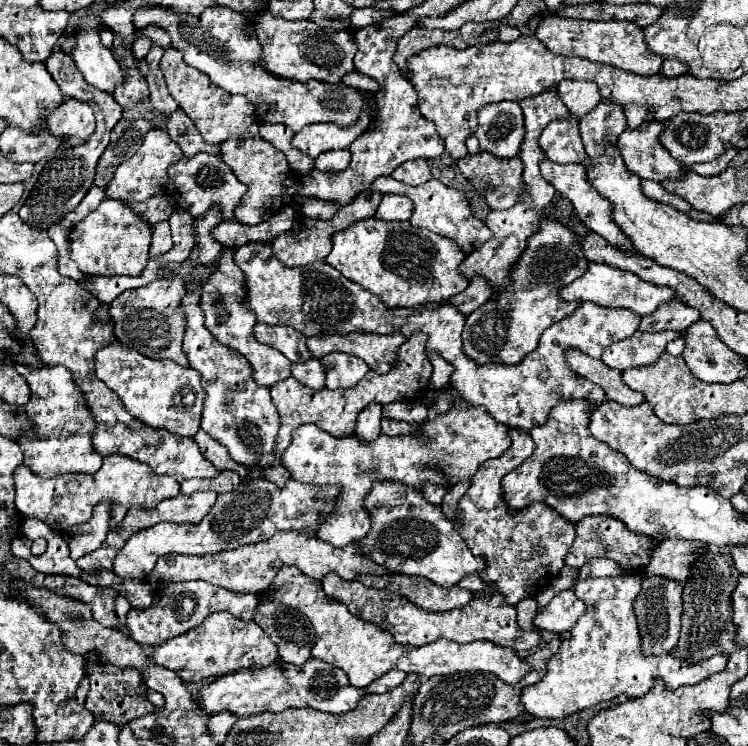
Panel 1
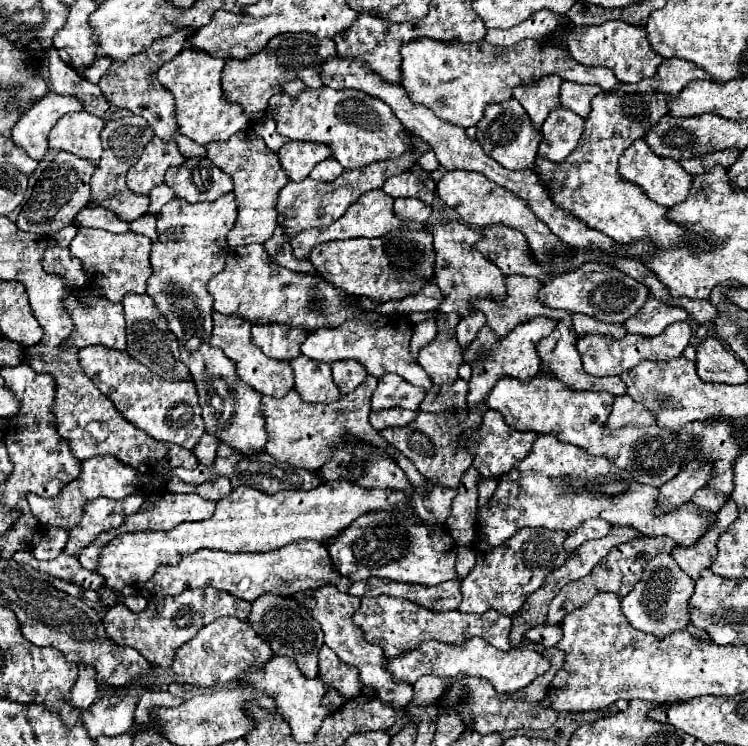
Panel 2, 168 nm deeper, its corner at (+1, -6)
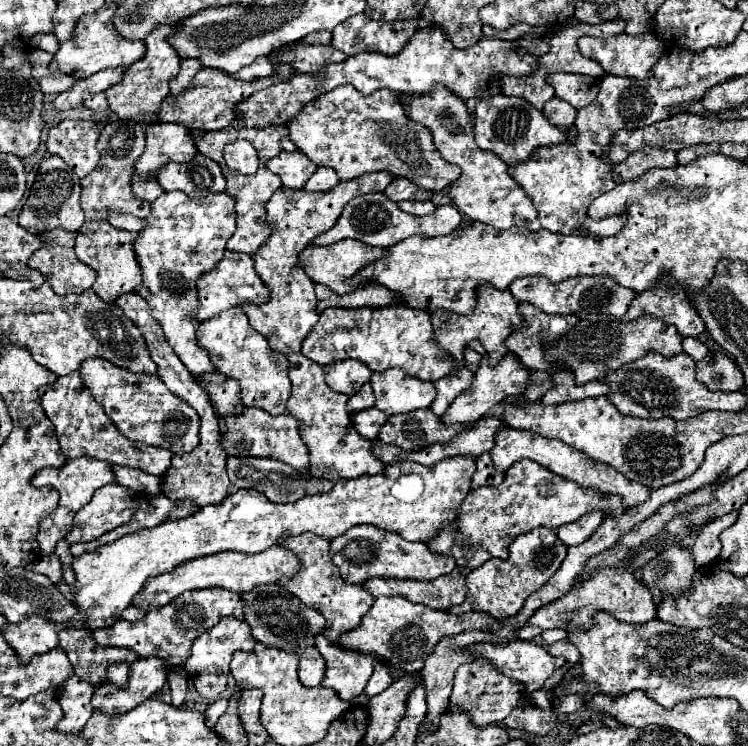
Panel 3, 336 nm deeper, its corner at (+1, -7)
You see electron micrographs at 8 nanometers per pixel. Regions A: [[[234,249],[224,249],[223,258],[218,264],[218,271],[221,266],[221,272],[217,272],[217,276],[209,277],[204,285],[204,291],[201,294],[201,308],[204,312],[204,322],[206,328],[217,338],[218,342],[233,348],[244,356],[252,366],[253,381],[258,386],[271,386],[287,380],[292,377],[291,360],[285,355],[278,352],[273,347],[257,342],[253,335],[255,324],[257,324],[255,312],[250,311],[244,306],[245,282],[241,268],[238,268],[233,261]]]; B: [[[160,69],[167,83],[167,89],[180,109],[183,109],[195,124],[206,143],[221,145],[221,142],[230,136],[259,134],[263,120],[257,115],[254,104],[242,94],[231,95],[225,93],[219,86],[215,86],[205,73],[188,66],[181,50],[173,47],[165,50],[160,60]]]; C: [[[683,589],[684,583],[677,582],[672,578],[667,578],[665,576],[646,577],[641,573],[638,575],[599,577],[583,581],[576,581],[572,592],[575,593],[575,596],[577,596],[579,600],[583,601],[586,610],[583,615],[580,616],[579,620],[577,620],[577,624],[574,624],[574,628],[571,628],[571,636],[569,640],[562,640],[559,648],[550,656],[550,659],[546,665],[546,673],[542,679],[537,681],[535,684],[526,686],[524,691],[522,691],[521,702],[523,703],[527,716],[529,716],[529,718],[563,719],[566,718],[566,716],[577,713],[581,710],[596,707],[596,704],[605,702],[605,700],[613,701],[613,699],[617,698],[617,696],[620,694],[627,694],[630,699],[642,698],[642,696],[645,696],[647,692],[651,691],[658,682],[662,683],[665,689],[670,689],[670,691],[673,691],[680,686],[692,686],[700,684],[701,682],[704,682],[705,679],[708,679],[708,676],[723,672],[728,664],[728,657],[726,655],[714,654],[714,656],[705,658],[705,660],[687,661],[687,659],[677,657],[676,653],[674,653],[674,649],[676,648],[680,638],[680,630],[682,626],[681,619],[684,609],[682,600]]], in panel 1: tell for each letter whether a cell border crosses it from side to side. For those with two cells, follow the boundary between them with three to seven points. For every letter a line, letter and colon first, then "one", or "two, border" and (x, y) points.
A: one
B: one
C: two, border (644, 576), (632, 604), (641, 638), (641, 648), (644, 652), (654, 654), (673, 651)

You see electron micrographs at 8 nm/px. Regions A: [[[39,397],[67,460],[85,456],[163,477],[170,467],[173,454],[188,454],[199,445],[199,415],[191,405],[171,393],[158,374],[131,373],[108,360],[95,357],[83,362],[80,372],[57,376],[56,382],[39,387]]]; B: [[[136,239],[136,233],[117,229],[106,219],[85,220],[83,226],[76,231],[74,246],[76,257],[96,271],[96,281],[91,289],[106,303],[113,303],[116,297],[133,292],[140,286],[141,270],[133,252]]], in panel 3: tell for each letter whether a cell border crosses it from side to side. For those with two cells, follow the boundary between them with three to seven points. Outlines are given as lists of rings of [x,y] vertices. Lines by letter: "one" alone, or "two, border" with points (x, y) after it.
A: two, border (79, 372), (81, 383), (124, 435), (131, 441), (168, 449), (172, 454)
B: one

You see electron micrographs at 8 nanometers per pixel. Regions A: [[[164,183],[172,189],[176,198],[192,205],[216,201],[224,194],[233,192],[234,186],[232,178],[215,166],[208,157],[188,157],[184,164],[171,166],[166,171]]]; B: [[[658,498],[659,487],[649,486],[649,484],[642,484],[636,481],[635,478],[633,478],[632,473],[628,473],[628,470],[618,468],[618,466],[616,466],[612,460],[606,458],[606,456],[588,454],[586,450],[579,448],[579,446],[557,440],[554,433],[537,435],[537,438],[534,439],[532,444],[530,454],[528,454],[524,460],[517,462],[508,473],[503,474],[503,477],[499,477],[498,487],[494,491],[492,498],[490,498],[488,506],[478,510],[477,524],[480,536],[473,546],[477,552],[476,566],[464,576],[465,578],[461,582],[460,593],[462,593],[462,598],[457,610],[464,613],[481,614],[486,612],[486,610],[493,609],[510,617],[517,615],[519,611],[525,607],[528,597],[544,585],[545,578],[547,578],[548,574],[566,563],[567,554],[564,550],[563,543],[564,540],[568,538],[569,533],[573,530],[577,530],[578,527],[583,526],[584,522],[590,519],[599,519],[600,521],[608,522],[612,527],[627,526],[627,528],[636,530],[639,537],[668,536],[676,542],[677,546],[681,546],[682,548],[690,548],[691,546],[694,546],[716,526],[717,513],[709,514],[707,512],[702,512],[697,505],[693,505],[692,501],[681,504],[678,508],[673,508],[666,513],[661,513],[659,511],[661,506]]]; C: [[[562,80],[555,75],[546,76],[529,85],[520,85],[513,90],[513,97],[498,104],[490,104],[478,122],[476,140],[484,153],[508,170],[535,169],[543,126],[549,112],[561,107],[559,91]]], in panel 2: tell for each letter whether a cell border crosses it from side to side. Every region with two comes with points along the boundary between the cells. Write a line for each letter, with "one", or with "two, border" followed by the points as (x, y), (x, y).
A: one
B: two, border (568, 533), (563, 529), (524, 526), (498, 545), (492, 545), (480, 536)
C: two, border (512, 97), (527, 113), (531, 125), (540, 131)

